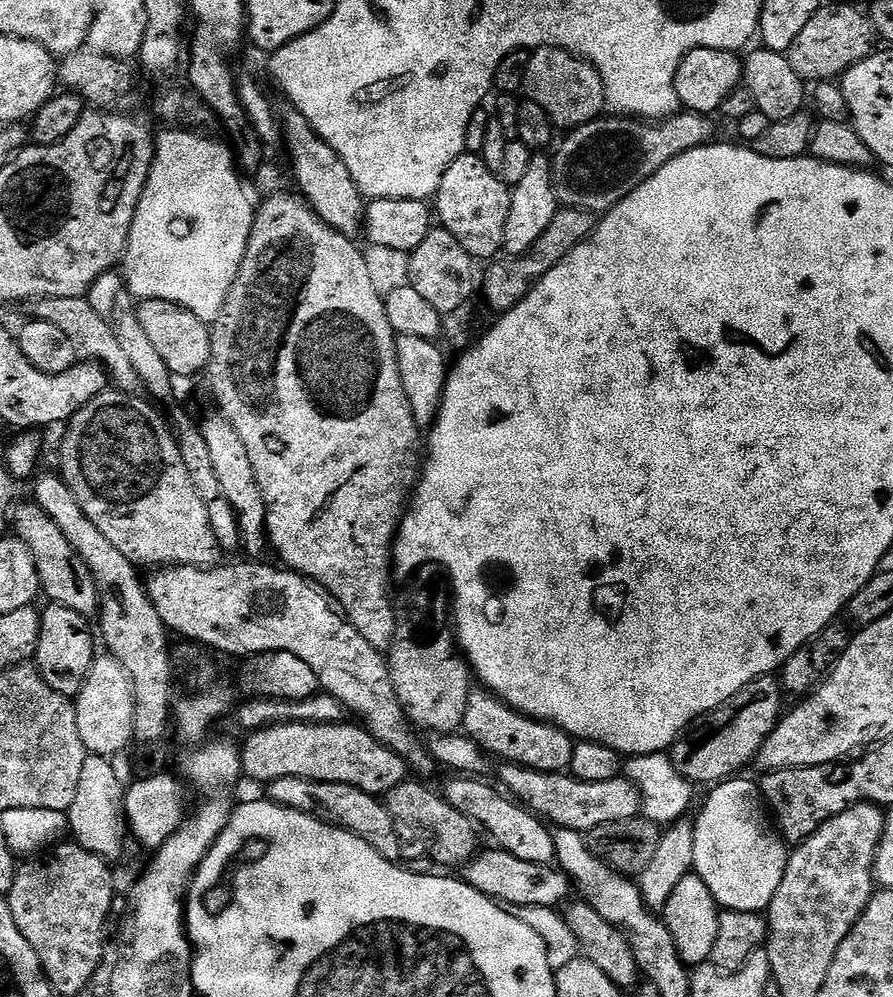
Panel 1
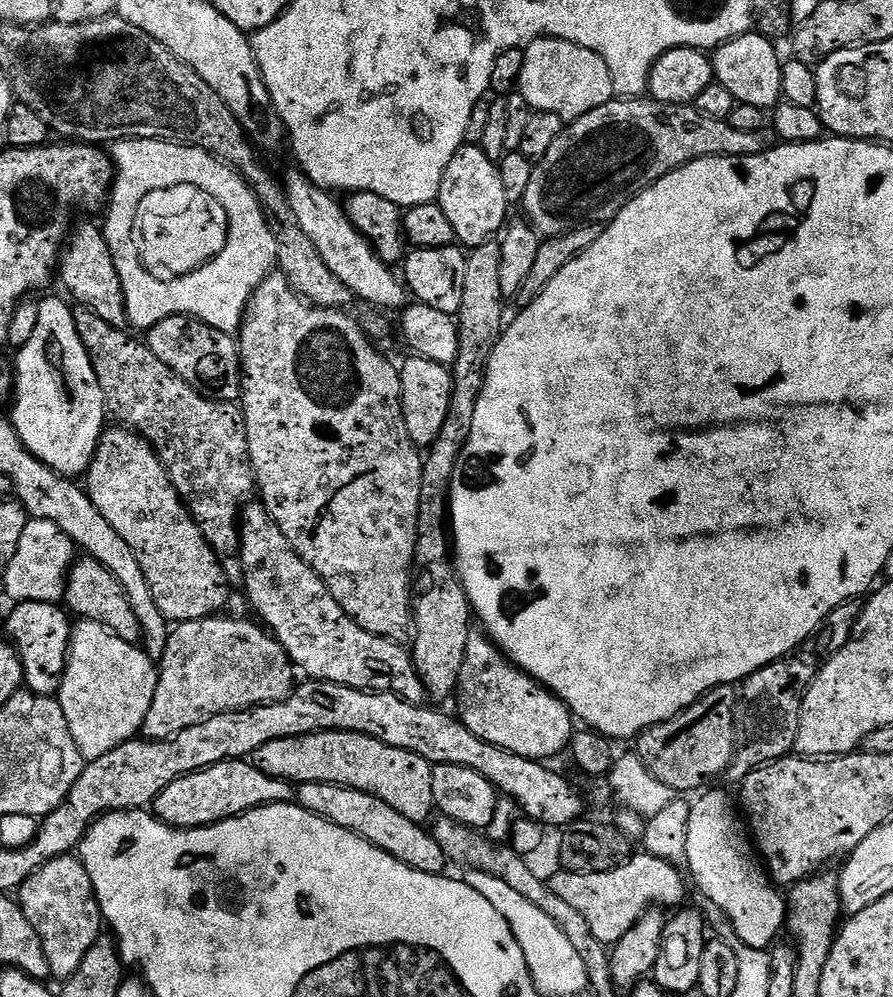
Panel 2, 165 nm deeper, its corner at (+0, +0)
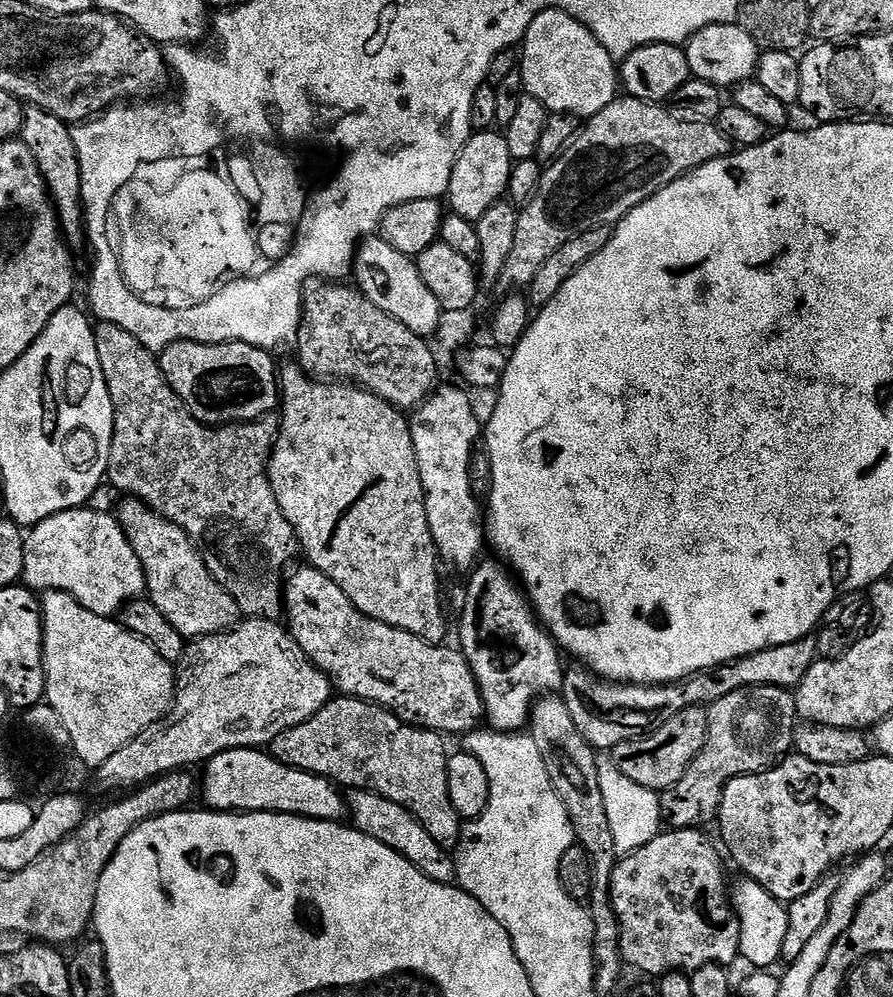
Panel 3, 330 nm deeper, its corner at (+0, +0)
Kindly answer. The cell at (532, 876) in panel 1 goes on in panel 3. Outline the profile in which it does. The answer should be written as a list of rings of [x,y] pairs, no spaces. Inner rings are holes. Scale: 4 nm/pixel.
[[[699,827],[674,828],[671,830],[661,831],[646,846],[642,846],[636,852],[629,852],[617,863],[614,874],[612,875],[612,887],[610,889],[610,903],[616,912],[616,917],[620,923],[620,953],[624,959],[625,965],[629,969],[637,968],[640,972],[645,972],[645,977],[659,978],[667,976],[669,972],[683,972],[691,974],[696,972],[702,966],[718,964],[721,966],[732,966],[735,960],[740,956],[740,919],[736,913],[736,905],[733,897],[730,895],[730,884],[724,877],[724,864],[720,861],[721,849],[712,845],[712,840],[707,836],[707,831]]]

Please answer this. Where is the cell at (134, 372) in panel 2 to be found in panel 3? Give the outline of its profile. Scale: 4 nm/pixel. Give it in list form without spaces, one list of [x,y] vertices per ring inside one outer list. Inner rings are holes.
[[[103,322],[95,325],[96,345],[98,346],[98,362],[102,362],[102,374],[106,378],[106,386],[110,390],[110,398],[114,406],[114,434],[112,435],[112,445],[110,446],[110,458],[108,459],[107,483],[113,484],[118,491],[124,492],[125,497],[133,500],[140,500],[147,508],[153,508],[160,516],[165,516],[170,522],[177,524],[183,532],[188,535],[192,543],[200,549],[200,557],[206,562],[210,574],[222,585],[226,591],[238,602],[241,613],[248,618],[259,618],[261,620],[276,620],[279,612],[282,612],[282,577],[285,575],[284,567],[295,558],[298,553],[298,541],[296,531],[286,522],[282,510],[278,506],[278,498],[272,489],[272,483],[268,477],[268,458],[272,455],[272,446],[280,435],[280,417],[273,414],[263,416],[261,420],[255,422],[245,422],[243,424],[226,424],[223,426],[213,426],[203,424],[190,414],[190,410],[174,394],[174,390],[166,382],[166,378],[160,369],[159,359],[134,334],[126,334],[122,326],[114,326]]]

